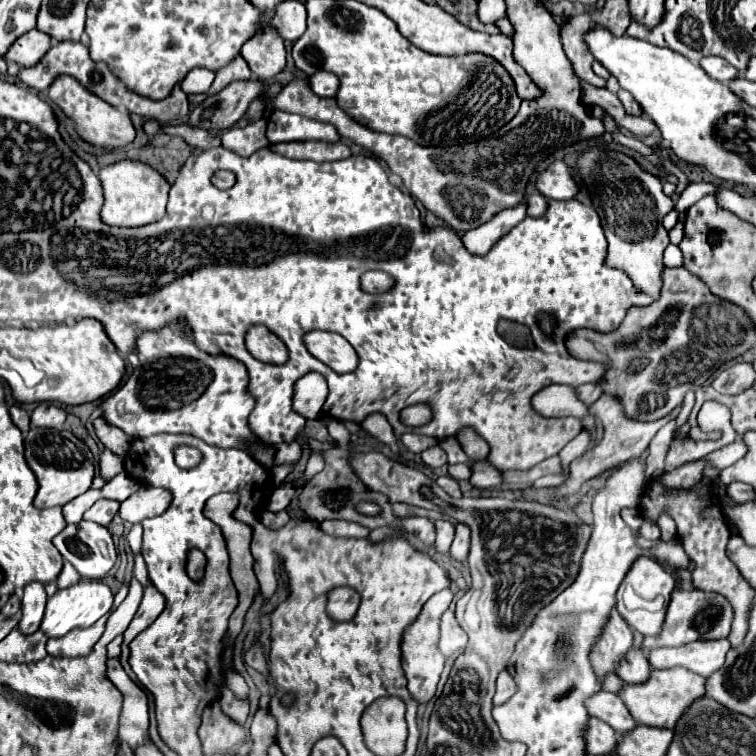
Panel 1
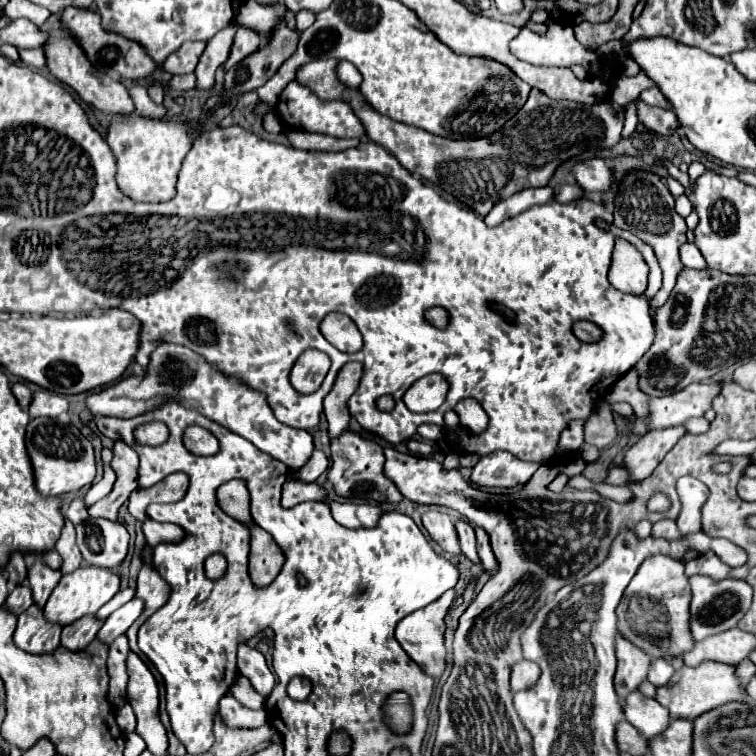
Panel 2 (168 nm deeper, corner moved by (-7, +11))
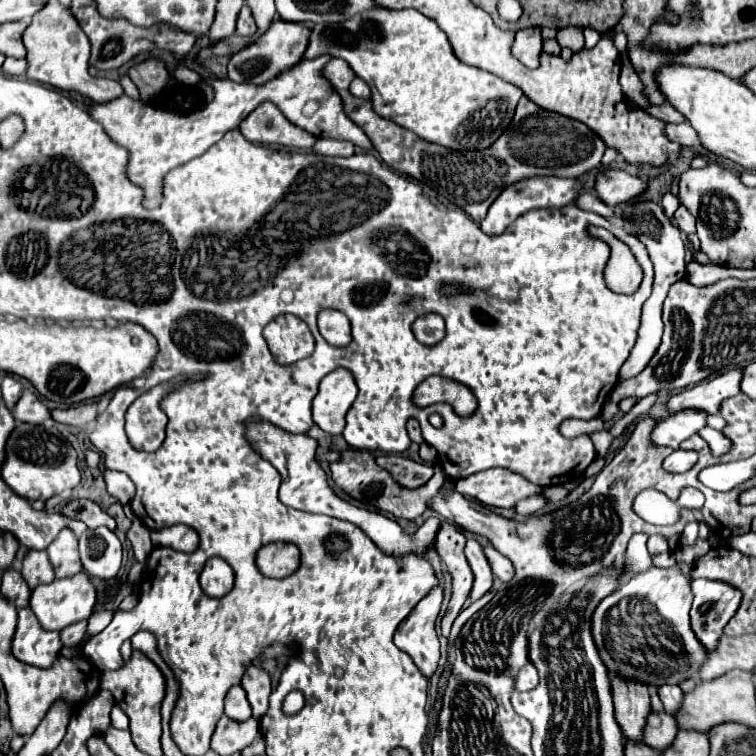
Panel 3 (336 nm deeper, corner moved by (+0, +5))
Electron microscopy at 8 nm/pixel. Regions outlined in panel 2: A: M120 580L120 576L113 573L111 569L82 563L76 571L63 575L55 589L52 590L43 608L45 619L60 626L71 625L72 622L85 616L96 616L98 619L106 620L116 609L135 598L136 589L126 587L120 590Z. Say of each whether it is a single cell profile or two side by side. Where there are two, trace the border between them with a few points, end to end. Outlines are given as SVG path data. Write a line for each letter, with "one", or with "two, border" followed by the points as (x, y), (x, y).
A: two, border (119, 589), (107, 602), (95, 615)

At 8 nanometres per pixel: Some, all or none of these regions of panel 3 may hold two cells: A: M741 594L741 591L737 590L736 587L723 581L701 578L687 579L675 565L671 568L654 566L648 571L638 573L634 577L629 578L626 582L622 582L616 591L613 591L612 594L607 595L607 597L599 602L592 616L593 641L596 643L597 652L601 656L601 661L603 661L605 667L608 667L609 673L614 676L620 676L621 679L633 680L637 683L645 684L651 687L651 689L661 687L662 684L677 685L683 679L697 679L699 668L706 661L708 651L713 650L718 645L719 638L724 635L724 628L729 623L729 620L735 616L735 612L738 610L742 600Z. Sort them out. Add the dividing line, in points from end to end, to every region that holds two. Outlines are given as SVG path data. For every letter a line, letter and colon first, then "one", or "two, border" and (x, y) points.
A: two, border (692, 580), (689, 584), (693, 597), (689, 610), (690, 624), (696, 637), (707, 651)

